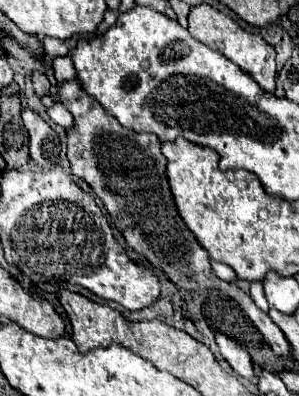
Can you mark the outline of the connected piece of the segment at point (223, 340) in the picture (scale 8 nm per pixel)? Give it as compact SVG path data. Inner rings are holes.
M215 332L215 340L217 340L217 346L219 346L221 356L231 364L231 368L233 368L239 376L243 376L245 380L251 380L251 378L255 376L251 356L249 356L237 342L233 342L231 338L227 338L227 336L221 334L221 332Z

